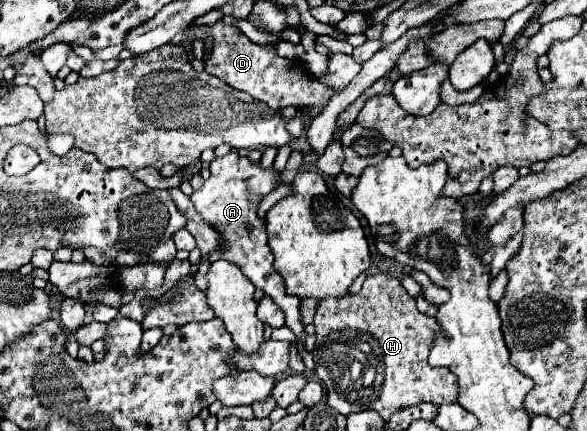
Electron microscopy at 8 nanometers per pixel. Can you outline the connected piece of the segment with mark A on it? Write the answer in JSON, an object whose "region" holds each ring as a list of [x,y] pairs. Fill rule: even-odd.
{"region":[[[229,152],[223,158],[213,158],[211,166],[211,178],[203,182],[203,186],[191,194],[191,202],[195,204],[197,212],[203,216],[203,220],[211,226],[215,226],[223,236],[225,244],[221,250],[215,250],[211,254],[211,262],[225,258],[241,268],[241,272],[253,282],[255,288],[263,290],[283,312],[285,312],[285,326],[293,330],[295,336],[301,336],[305,332],[301,314],[299,314],[299,298],[289,296],[285,292],[283,278],[273,268],[273,254],[267,246],[267,234],[265,234],[265,222],[257,216],[257,204],[265,194],[269,194],[275,184],[279,182],[279,174],[271,170],[263,170],[257,162],[251,162],[247,156],[241,156],[237,152]]]}

